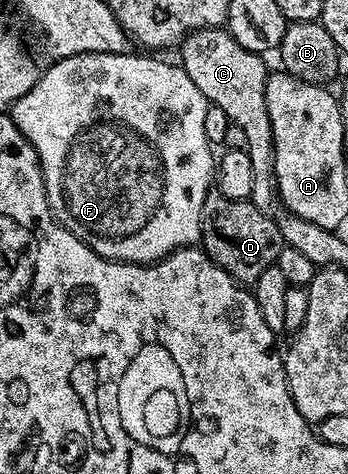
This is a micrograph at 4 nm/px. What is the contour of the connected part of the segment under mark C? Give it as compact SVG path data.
M206 27L200 31L192 31L183 40L181 44L182 51L181 66L183 72L189 77L189 81L193 81L193 85L197 85L197 89L201 89L201 93L207 98L208 104L220 107L231 125L245 131L245 136L248 138L246 150L249 153L249 161L253 164L253 189L251 190L249 202L258 211L270 212L272 210L271 206L276 206L277 192L275 189L273 131L269 121L269 109L265 105L265 85L267 84L269 68L263 64L264 56L260 52L245 49L231 36L230 31L218 27Z

